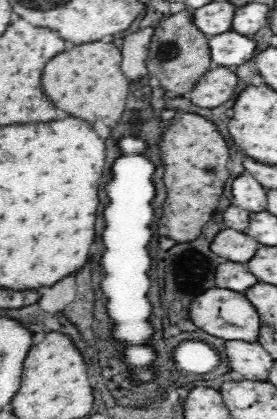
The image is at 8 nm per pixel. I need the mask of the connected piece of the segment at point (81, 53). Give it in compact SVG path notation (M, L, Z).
M109 40L74 46L69 52L63 52L47 62L43 70L43 92L51 98L55 108L65 110L75 118L83 118L85 122L109 122L109 118L121 120L129 92L121 60L122 52Z

